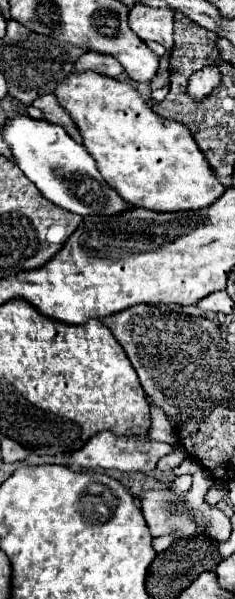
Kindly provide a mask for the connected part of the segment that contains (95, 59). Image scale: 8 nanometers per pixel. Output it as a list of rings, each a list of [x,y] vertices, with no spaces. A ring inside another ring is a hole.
[[[87,52],[77,60],[75,72],[85,72],[85,70],[93,70],[111,78],[119,78],[123,74],[123,66],[113,56],[105,56],[99,52]]]

